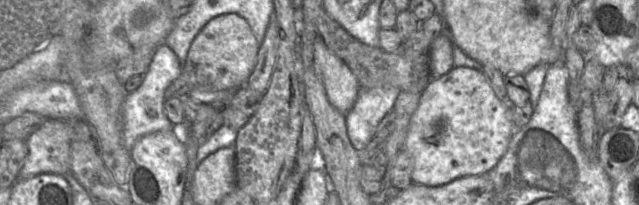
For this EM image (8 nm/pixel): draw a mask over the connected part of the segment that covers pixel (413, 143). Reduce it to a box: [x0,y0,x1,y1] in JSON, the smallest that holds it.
[404,67,515,187]

